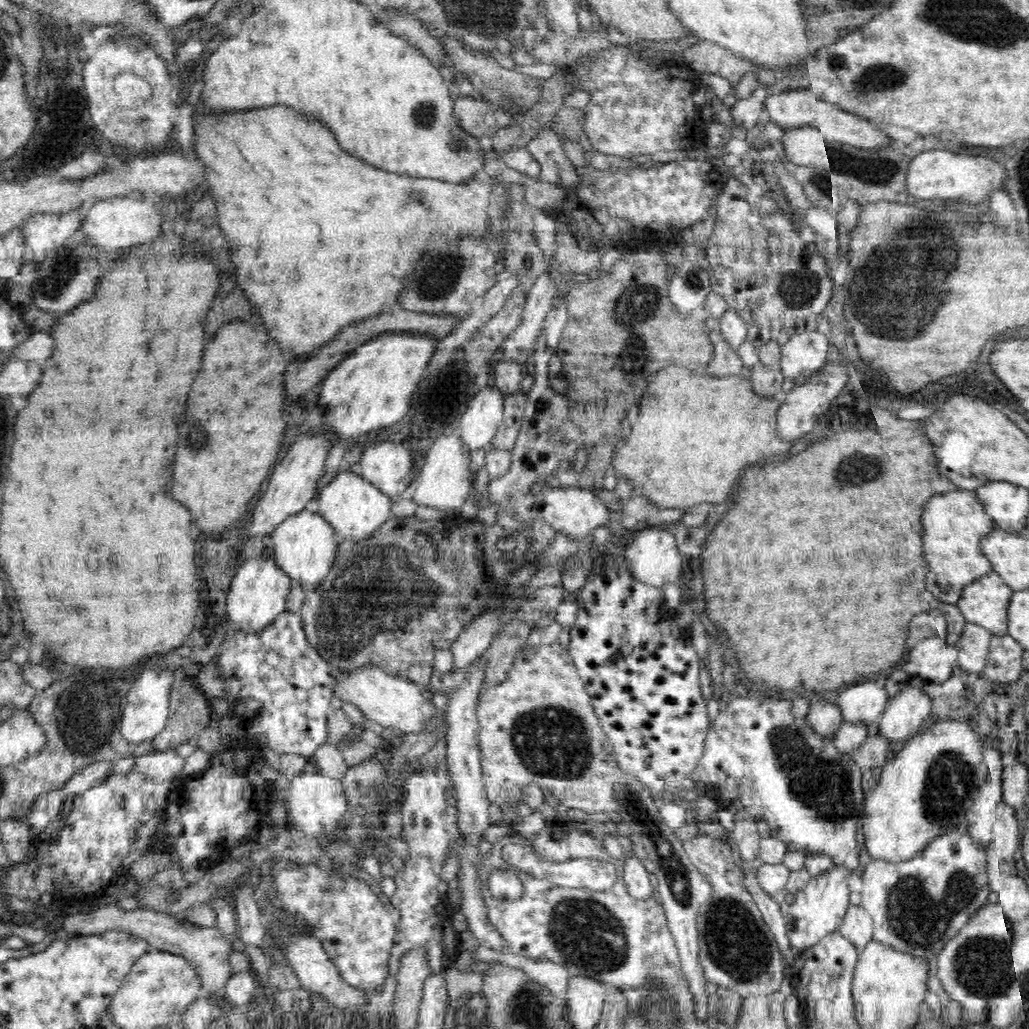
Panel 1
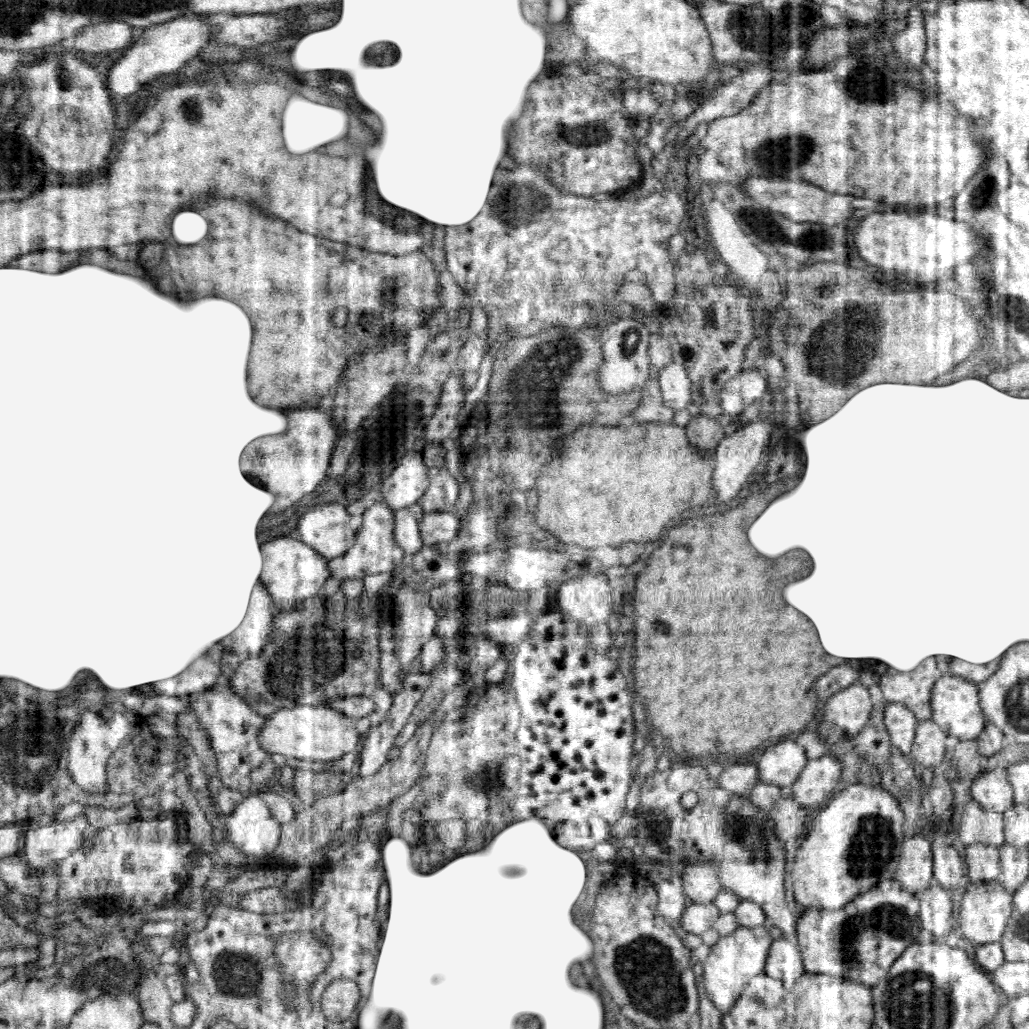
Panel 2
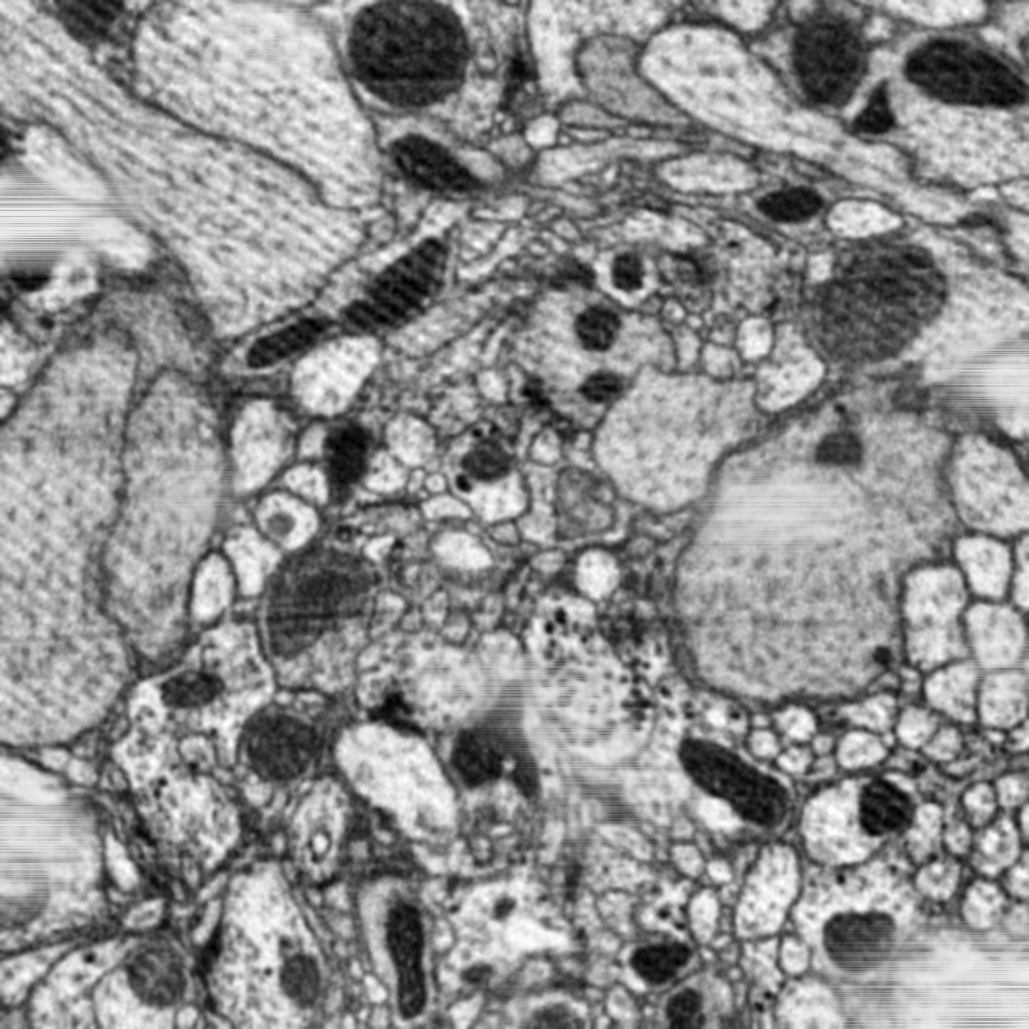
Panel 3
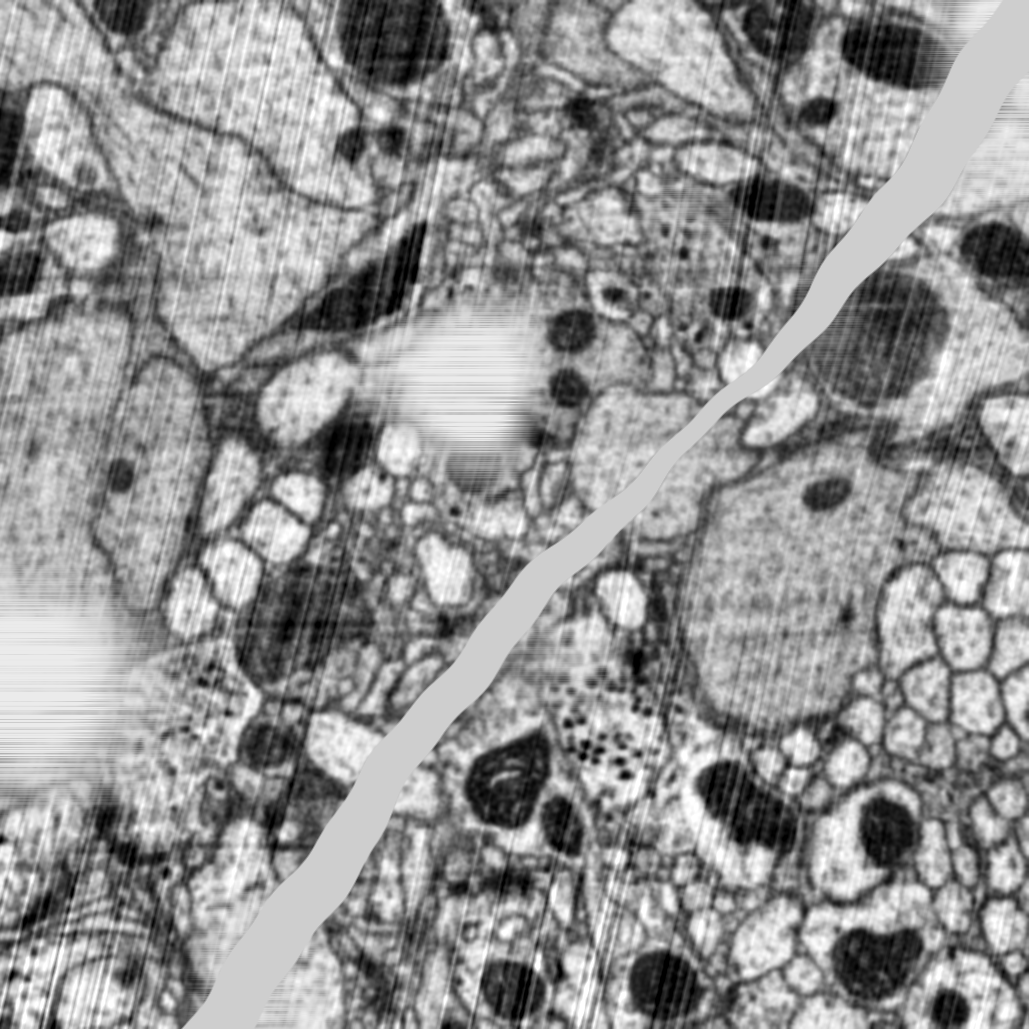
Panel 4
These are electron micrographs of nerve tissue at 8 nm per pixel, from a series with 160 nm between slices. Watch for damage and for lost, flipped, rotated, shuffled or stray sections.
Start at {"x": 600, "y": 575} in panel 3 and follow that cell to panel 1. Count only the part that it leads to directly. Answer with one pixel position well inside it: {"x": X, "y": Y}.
{"x": 653, "y": 557}

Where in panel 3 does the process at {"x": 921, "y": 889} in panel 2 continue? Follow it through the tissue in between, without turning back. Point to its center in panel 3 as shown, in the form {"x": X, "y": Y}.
{"x": 924, "y": 837}

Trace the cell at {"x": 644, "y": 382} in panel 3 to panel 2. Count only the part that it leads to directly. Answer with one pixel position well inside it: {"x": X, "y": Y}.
{"x": 610, "y": 486}

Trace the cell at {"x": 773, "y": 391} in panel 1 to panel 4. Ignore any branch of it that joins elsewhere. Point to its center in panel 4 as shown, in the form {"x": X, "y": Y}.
{"x": 705, "y": 385}

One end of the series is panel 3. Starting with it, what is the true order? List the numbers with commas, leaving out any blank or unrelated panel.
3, 4, 1, 2

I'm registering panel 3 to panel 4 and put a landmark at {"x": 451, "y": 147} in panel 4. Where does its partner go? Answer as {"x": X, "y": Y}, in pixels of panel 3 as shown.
{"x": 468, "y": 168}

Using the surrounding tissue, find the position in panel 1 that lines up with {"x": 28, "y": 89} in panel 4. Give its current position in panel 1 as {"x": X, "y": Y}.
{"x": 98, "y": 60}

